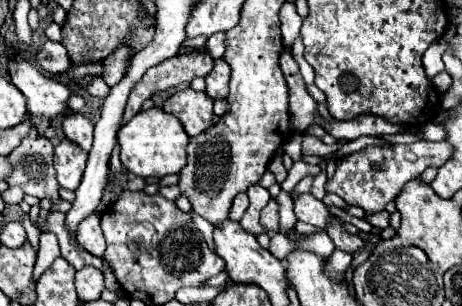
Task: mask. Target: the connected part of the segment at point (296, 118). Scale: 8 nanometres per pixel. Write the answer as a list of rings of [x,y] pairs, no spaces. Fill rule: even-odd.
[[[289,48],[281,52],[281,70],[289,86],[289,112],[291,112],[291,122],[293,122],[291,128],[295,128],[297,132],[303,132],[315,120],[317,102],[307,92],[299,66],[293,60]]]

